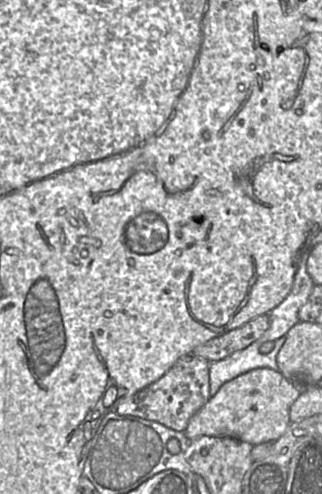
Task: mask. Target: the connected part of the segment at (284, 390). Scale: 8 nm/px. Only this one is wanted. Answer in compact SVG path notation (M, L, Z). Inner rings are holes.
M256 368L225 382L214 396L189 420L184 431L191 441L201 436L231 437L251 445L273 443L286 430L290 421L291 405L301 388L279 370Z

